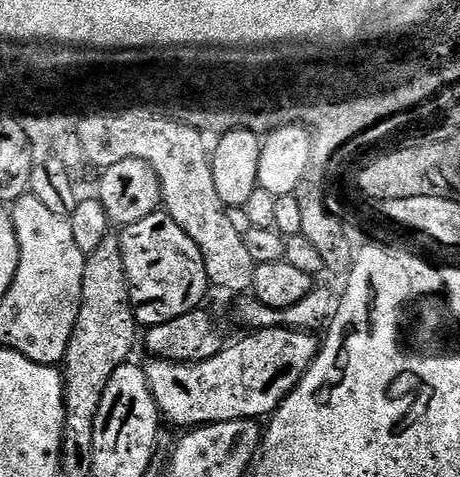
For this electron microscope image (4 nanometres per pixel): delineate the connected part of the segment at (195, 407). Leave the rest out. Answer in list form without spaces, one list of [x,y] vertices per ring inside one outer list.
[[[262,327],[232,343],[207,361],[172,363],[150,358],[144,364],[157,410],[168,422],[170,419],[180,429],[192,429],[207,423],[268,417],[292,393],[319,350],[316,334],[290,327]]]

